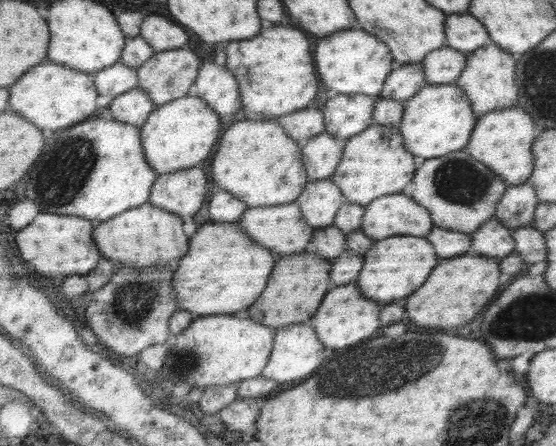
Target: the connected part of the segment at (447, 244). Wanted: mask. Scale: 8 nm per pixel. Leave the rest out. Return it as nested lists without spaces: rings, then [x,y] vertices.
[[[434,226],[426,238],[440,259],[450,259],[468,253],[471,248],[471,234],[442,229]]]

